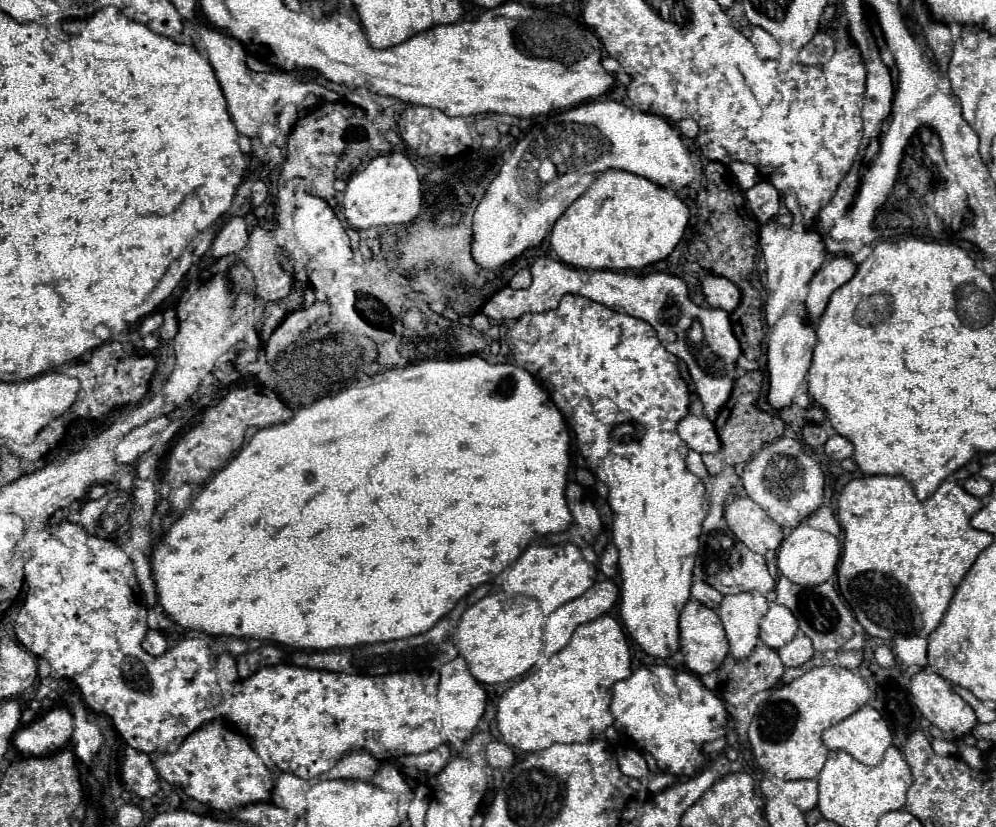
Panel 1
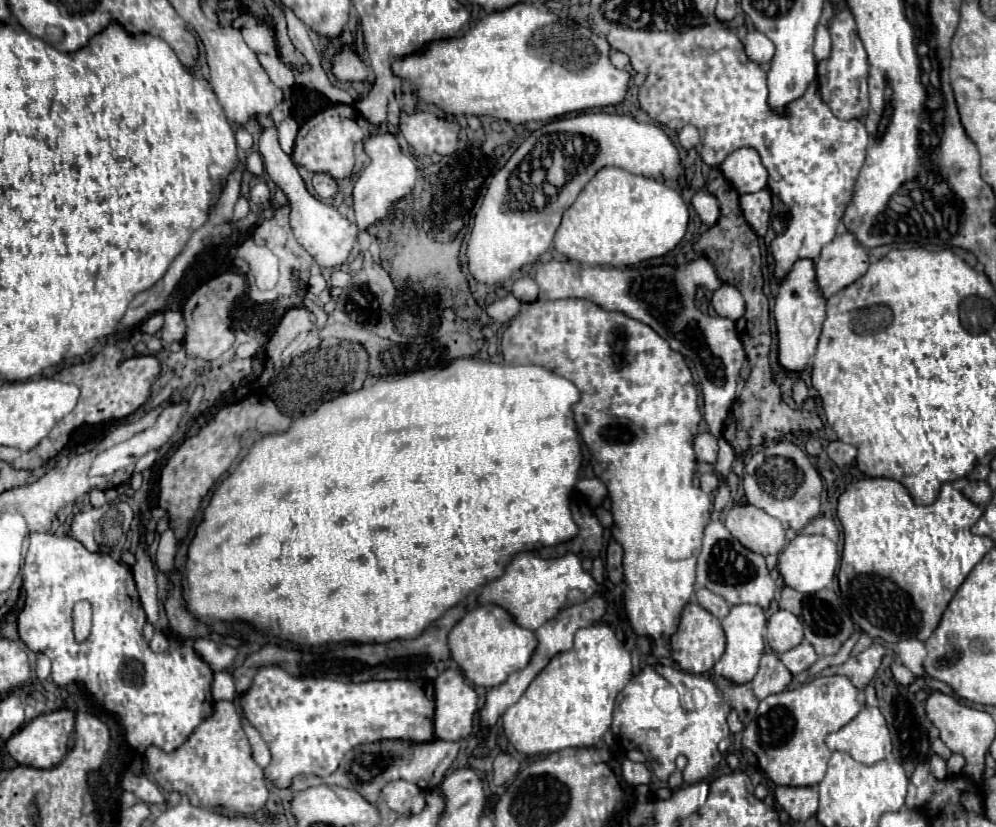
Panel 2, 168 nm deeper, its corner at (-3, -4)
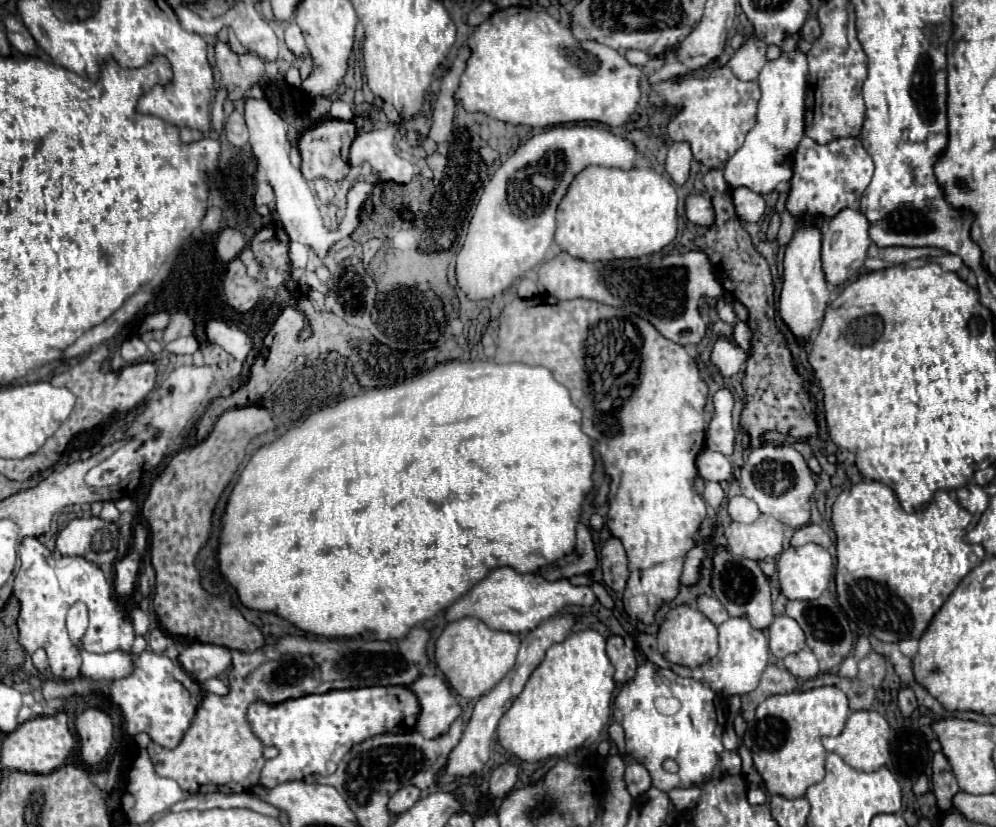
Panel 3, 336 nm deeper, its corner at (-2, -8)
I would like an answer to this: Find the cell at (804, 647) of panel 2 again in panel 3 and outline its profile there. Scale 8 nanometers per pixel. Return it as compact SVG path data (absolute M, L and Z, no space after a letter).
M802 649L800 653L788 655L784 659L784 665L794 677L800 679L812 679L818 675L818 661L810 649Z

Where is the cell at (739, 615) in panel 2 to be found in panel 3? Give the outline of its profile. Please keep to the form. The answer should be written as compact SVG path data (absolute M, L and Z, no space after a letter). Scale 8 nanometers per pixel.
M732 617L718 627L718 655L708 663L692 669L692 677L720 695L744 695L758 687L760 675L768 665L768 639L762 631L756 631L748 619Z

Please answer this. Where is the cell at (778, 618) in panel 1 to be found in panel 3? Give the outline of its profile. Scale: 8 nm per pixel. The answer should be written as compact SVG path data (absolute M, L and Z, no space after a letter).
M778 615L770 625L768 633L770 633L770 651L778 659L784 659L786 655L798 653L806 647L804 631L788 615Z

